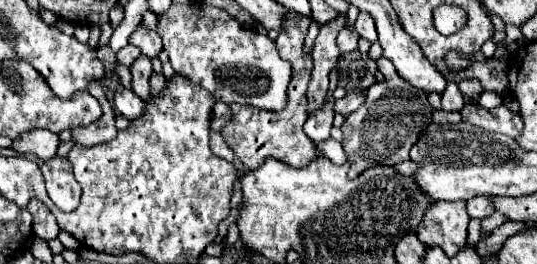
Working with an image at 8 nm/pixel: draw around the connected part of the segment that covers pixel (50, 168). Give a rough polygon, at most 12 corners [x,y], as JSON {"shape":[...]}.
{"shape":[[58,156],[34,162],[47,193],[64,212],[73,211],[82,192],[70,162]]}

